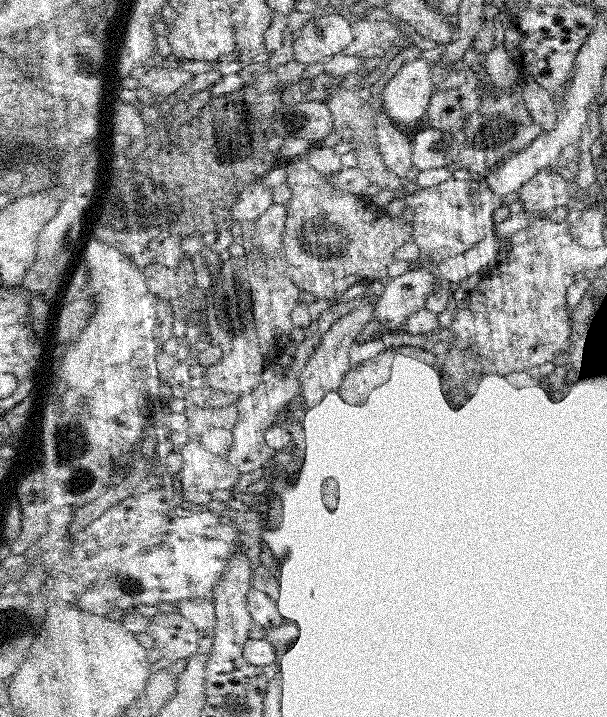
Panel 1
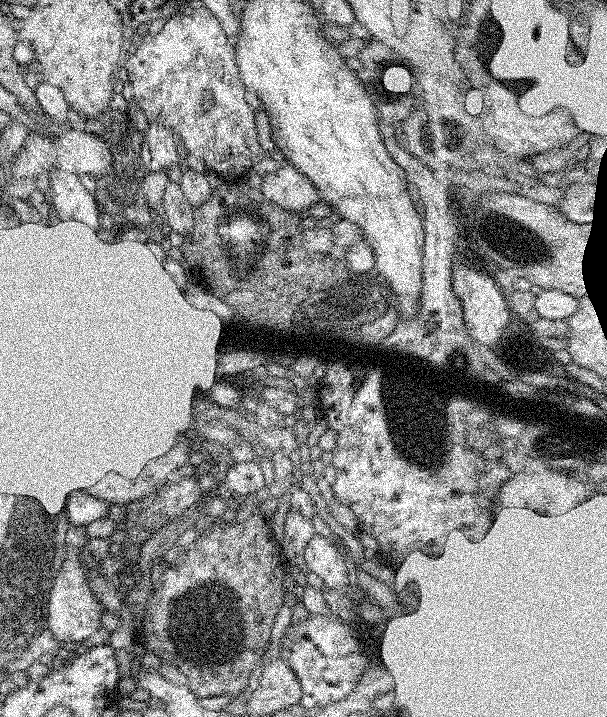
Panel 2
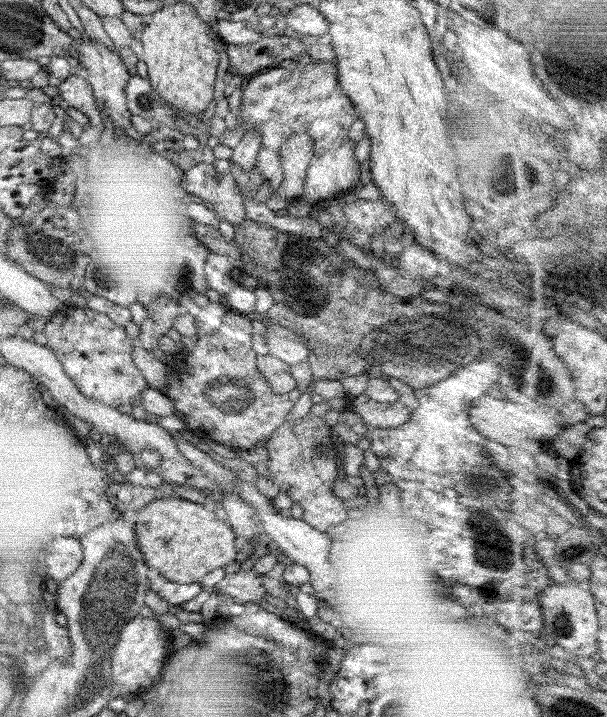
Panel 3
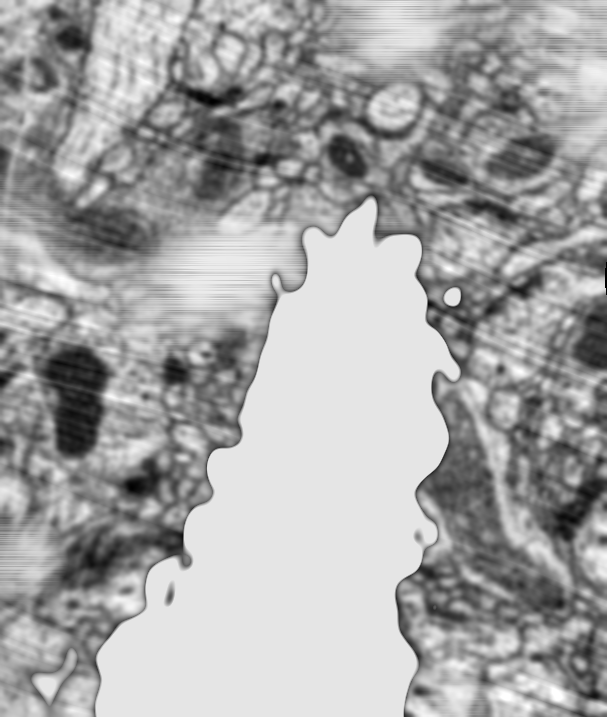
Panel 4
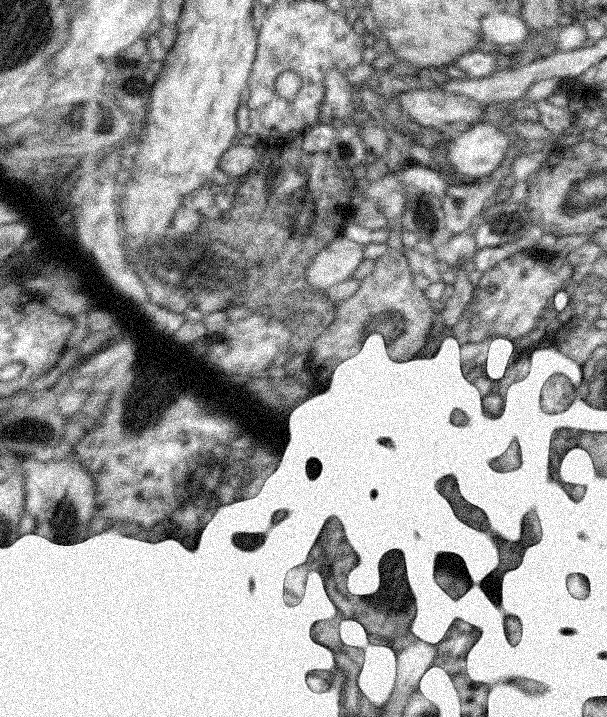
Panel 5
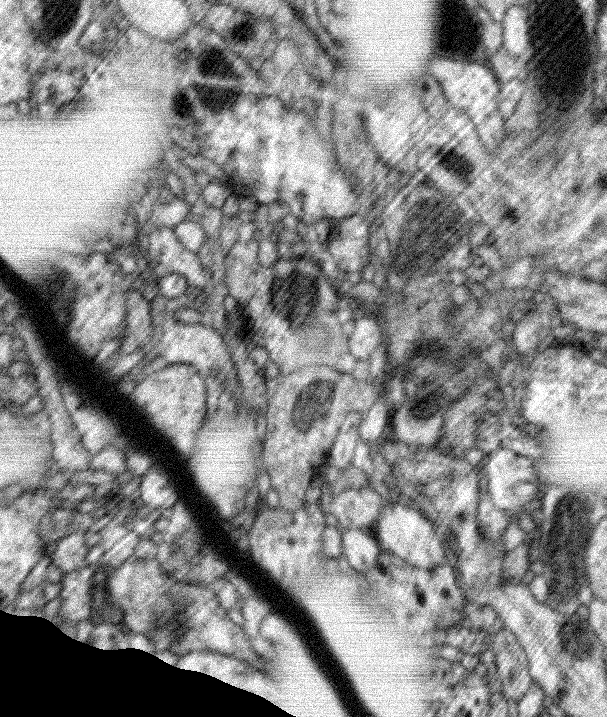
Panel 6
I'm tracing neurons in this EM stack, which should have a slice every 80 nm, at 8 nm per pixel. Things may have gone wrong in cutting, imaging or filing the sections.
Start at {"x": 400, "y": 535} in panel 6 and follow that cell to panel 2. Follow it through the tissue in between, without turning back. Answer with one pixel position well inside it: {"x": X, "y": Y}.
{"x": 76, "y": 209}

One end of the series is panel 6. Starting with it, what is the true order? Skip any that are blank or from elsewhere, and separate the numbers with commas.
6, 1, 3, 4, 5, 2

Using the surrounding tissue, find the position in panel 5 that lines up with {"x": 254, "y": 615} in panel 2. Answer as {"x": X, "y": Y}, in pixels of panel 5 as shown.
{"x": 347, "y": 554}

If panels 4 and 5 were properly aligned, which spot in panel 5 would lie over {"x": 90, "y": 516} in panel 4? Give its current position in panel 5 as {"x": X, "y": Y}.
{"x": 160, "y": 512}

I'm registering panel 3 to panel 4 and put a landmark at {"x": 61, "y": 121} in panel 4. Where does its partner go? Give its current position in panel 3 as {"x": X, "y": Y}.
{"x": 487, "y": 227}

